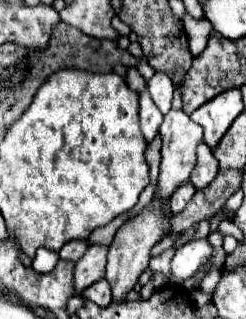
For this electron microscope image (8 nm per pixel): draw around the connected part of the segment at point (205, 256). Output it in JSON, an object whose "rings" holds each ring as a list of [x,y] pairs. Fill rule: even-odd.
{"rings":[[[208,239],[188,241],[182,247],[178,247],[176,255],[170,263],[170,275],[168,275],[170,283],[182,285],[186,279],[194,277],[208,263],[210,253],[212,253],[212,247],[210,247]]]}

